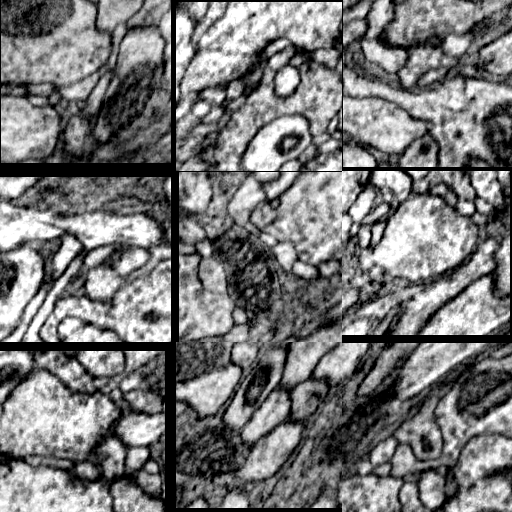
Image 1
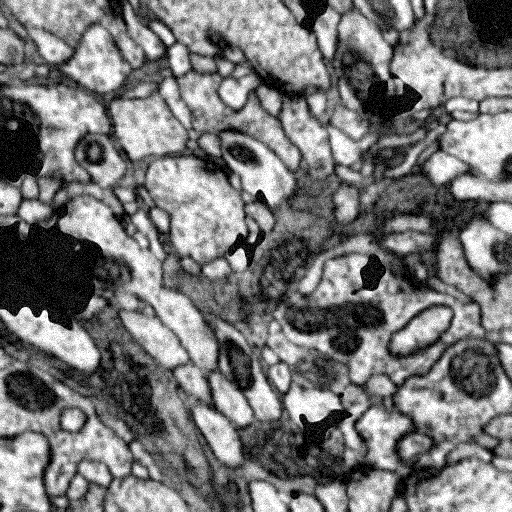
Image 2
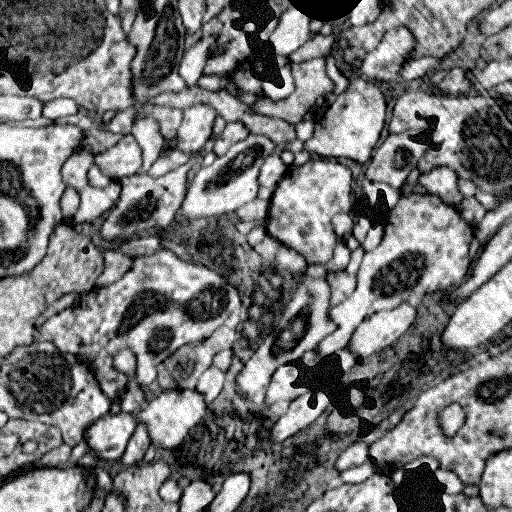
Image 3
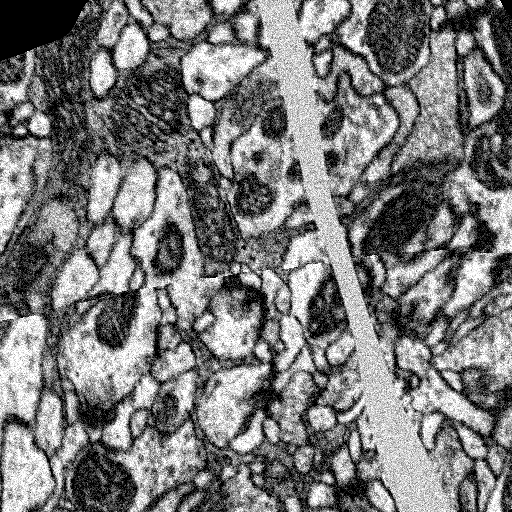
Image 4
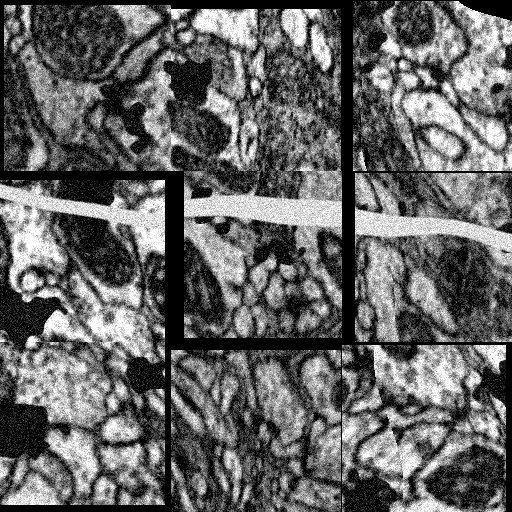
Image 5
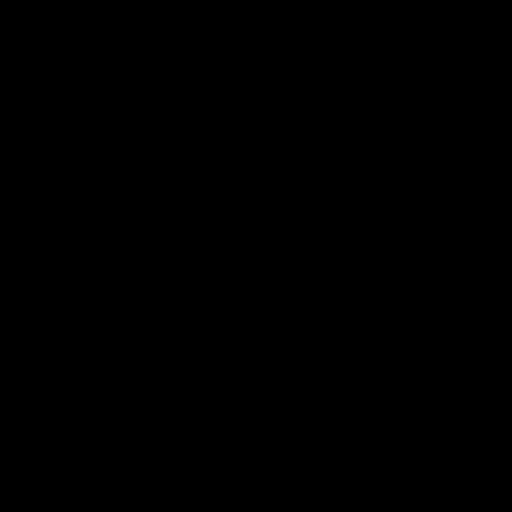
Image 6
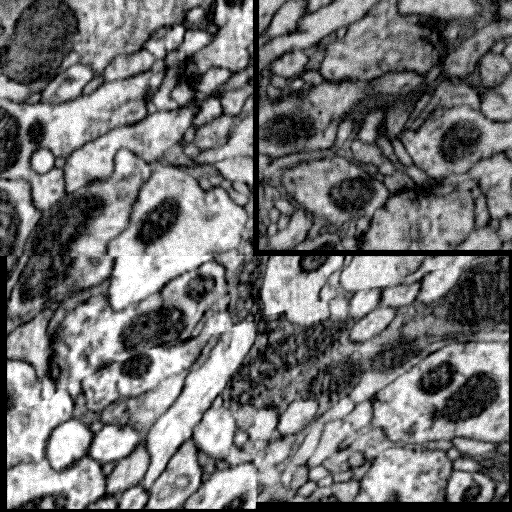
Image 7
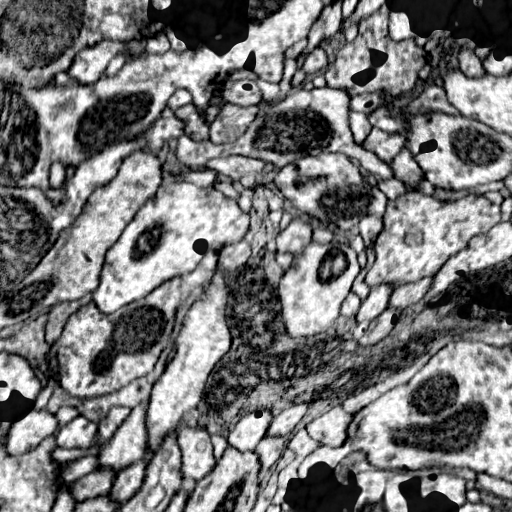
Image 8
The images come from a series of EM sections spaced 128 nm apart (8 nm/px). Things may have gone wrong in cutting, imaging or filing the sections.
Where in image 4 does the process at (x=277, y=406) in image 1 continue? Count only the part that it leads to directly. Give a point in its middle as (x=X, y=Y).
(x=130, y=207)

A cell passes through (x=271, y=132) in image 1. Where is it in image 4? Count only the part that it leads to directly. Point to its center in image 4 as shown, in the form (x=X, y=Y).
(x=323, y=290)

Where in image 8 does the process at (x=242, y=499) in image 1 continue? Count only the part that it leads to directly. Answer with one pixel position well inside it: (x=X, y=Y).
(x=282, y=426)

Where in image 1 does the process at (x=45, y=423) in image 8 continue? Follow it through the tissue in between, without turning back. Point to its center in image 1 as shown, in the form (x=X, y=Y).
(x=136, y=429)

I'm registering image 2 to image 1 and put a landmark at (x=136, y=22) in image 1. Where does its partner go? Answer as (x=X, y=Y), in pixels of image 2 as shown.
(x=378, y=38)

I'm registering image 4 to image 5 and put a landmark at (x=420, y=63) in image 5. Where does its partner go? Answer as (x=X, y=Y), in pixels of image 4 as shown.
(x=14, y=101)

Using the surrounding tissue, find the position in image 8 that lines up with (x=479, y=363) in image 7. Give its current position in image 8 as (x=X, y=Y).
(x=478, y=370)

